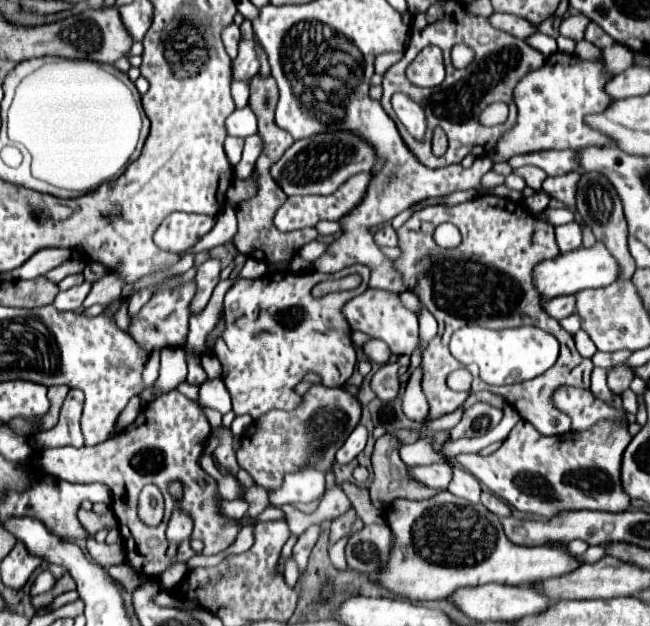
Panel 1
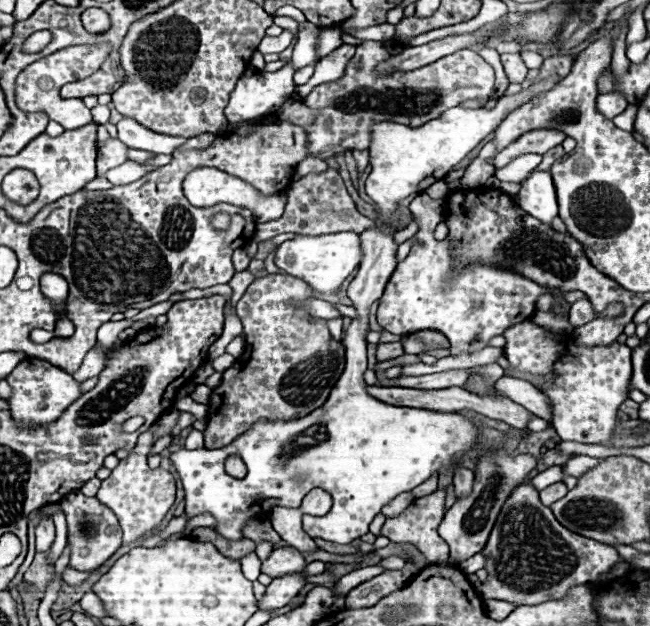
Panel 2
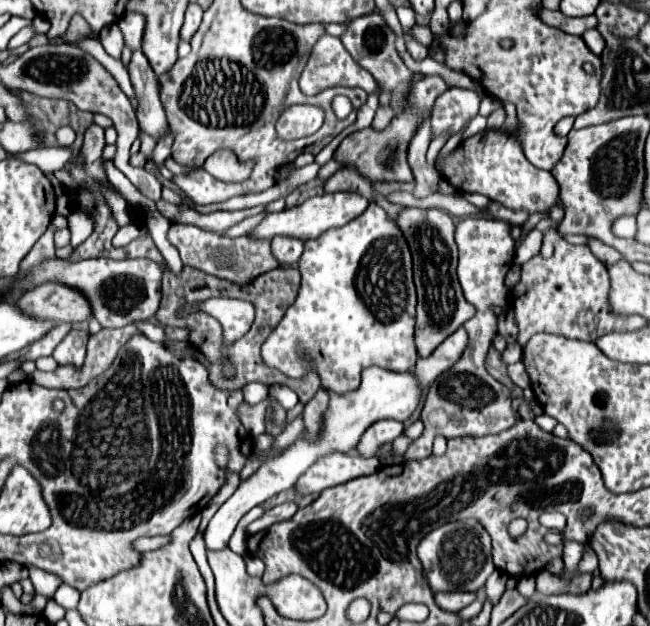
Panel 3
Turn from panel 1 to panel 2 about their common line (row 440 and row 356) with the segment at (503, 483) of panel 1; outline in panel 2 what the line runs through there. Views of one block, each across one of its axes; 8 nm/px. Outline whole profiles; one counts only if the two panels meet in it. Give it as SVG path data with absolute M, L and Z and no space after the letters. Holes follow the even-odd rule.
M530 320L508 328L508 332L502 336L506 338L504 358L512 370L554 376L538 390L548 398L554 416L552 426L562 440L574 440L582 444L602 444L612 440L616 412L626 400L628 382L632 376L630 348L626 344L616 342L604 348L580 348L572 336L558 340Z

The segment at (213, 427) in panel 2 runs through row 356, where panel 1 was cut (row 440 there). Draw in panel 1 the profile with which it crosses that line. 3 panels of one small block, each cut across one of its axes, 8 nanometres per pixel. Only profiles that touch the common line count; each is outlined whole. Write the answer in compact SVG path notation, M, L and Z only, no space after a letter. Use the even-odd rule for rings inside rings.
M312 386L298 408L292 412L270 410L254 420L248 430L240 436L240 448L236 460L252 480L266 488L276 490L282 486L284 476L304 468L316 468L328 472L334 468L334 454L344 444L348 434L360 420L360 402L342 388Z

